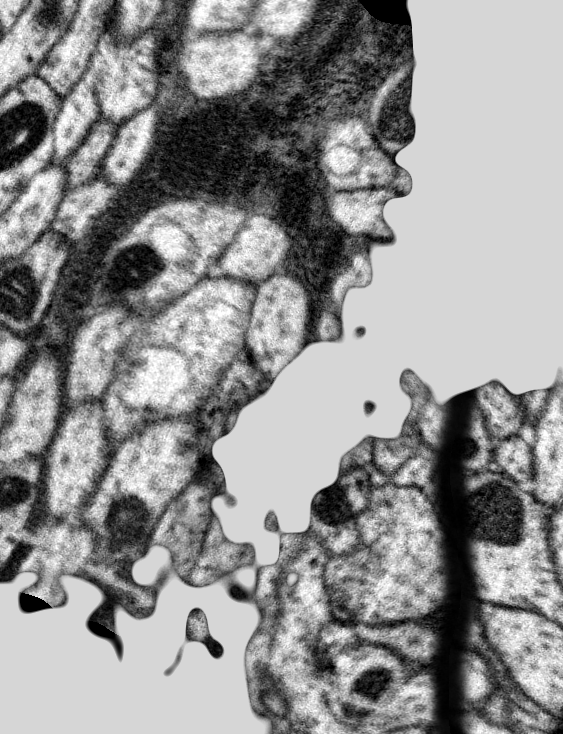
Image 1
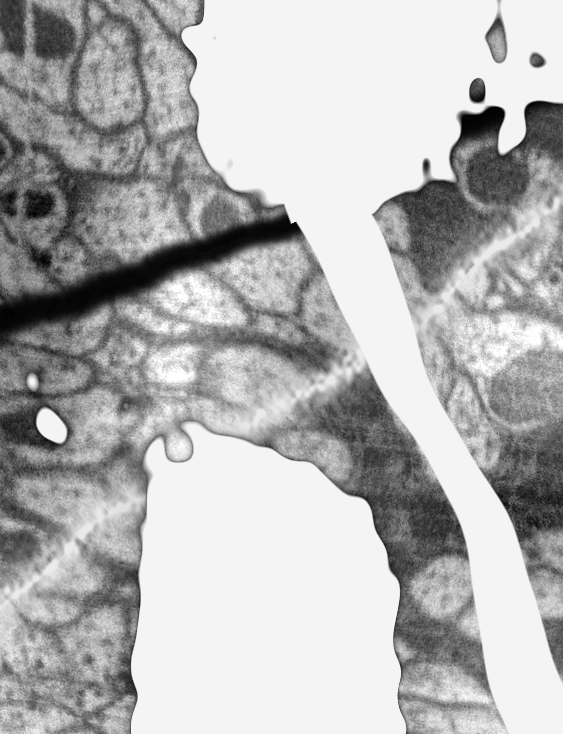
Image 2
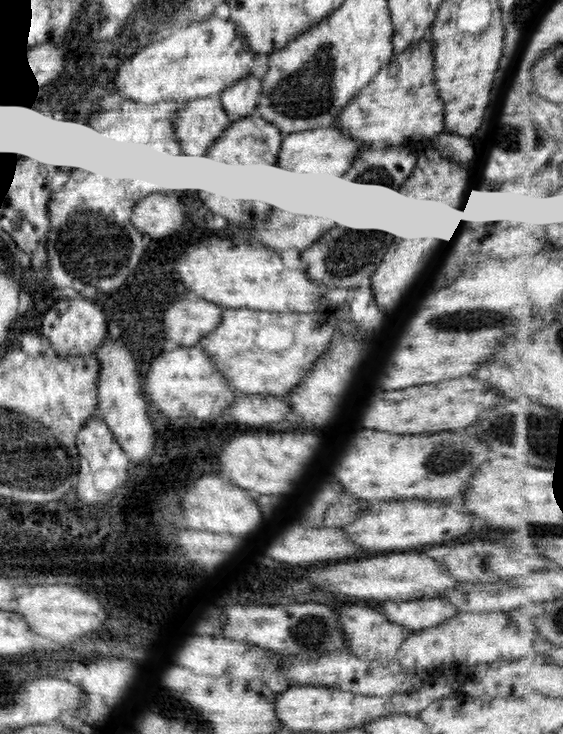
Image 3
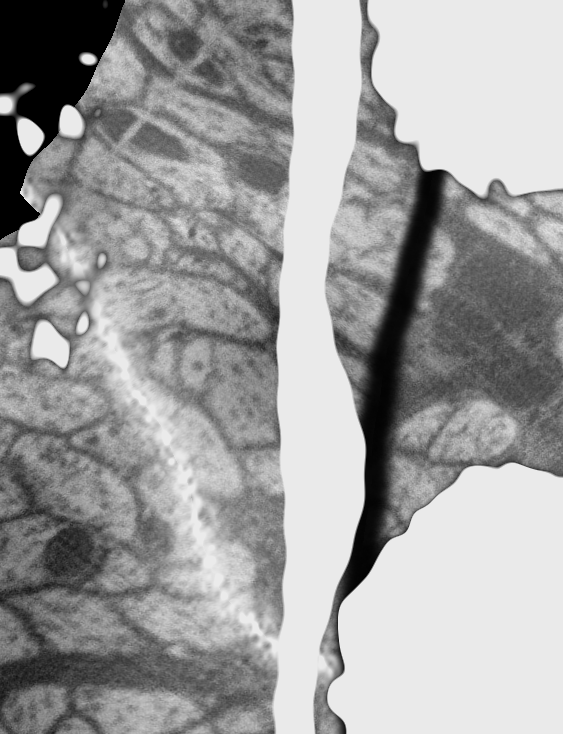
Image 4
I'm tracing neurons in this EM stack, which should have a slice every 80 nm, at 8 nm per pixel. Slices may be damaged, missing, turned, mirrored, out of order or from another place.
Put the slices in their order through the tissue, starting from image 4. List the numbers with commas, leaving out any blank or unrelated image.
4, 2, 1, 3

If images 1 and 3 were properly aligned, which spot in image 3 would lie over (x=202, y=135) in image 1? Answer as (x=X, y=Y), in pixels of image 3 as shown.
(x=153, y=605)

